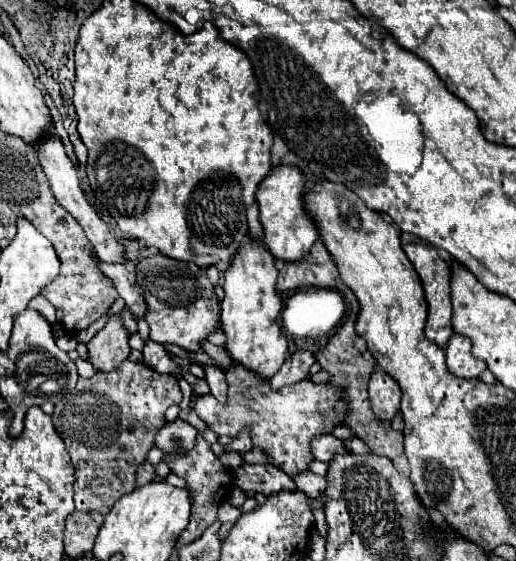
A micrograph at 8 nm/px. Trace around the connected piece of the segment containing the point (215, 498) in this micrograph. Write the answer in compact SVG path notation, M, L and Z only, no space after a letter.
M199 433L195 447L185 453L185 455L167 455L165 463L171 467L171 471L179 477L183 477L187 481L187 489L191 491L191 499L193 499L193 507L191 507L191 521L189 527L181 533L179 537L179 545L187 545L193 543L195 539L199 539L203 535L203 531L217 519L217 509L219 503L225 499L225 495L231 493L231 475L229 469L221 465L219 457L211 451L211 445L205 441L205 437Z

